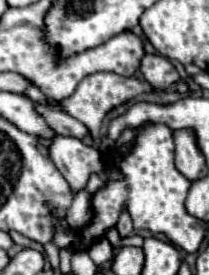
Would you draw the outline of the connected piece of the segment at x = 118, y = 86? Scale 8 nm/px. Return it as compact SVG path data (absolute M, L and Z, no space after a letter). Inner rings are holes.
M96 72L96 74L86 76L86 78L78 84L76 92L74 92L70 98L58 102L58 106L54 106L54 108L64 110L64 112L68 112L70 116L74 116L76 120L84 122L90 131L93 140L93 147L98 149L101 142L100 124L102 124L104 116L106 116L114 106L124 104L124 102L136 98L136 94L146 94L146 92L156 92L156 88L150 86L150 82L146 82L146 80L140 80L140 78L136 78L136 76L124 78L124 76L112 74L112 72ZM93 126L96 126L96 128L93 128Z

